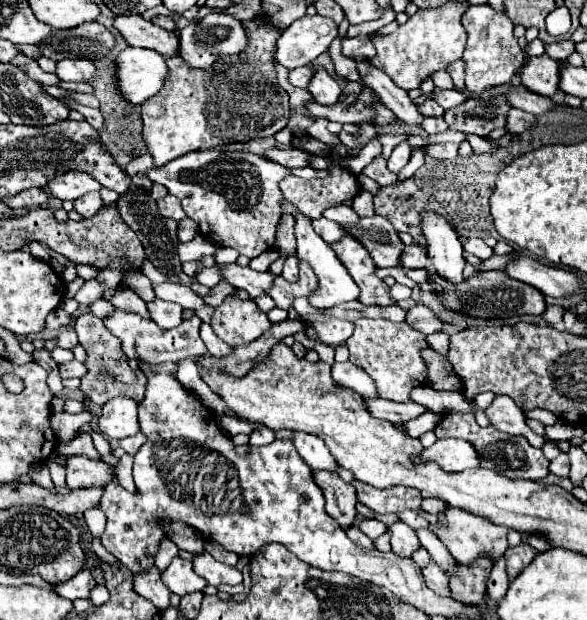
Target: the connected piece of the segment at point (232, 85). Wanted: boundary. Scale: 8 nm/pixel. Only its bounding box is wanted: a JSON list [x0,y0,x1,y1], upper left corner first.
[142,16,290,168]

